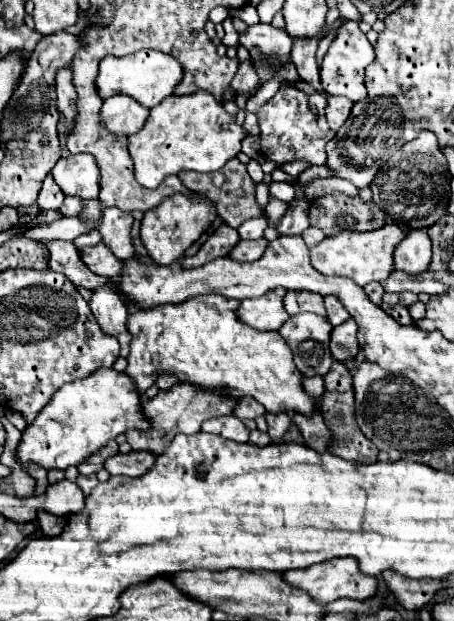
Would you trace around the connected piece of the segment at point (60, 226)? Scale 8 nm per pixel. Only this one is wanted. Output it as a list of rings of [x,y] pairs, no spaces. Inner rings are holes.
[[[60,218],[48,226],[38,226],[38,228],[28,228],[24,232],[24,236],[28,238],[38,238],[38,240],[70,240],[74,242],[80,234],[86,234],[88,230],[92,230],[90,226],[86,226],[82,220],[78,218]]]

